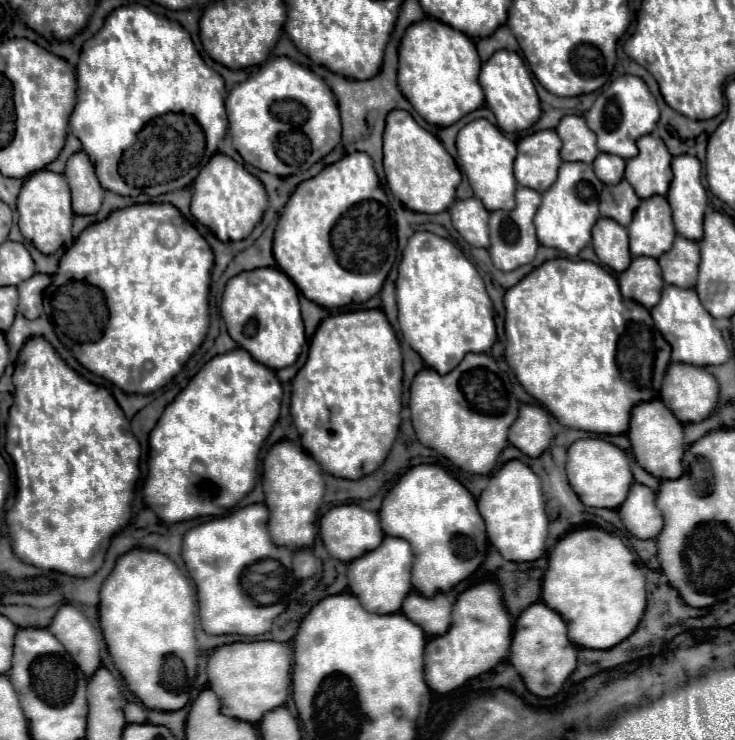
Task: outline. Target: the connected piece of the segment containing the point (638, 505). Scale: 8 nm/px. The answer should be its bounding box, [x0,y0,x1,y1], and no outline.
[618,484,662,540]

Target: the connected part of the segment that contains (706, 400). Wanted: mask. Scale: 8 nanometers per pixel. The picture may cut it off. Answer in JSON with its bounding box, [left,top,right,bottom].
[660,364,718,424]

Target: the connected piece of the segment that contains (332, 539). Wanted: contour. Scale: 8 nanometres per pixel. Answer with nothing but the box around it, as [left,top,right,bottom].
[320,504,384,562]

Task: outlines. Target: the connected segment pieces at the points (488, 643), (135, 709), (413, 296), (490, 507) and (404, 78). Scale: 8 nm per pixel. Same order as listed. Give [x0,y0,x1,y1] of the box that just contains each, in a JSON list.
[[426,582,512,694],[124,704,146,724],[396,232,496,374],[478,460,548,562],[398,18,484,126]]

